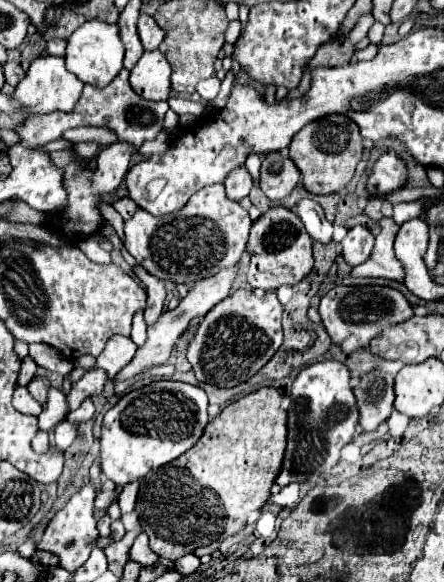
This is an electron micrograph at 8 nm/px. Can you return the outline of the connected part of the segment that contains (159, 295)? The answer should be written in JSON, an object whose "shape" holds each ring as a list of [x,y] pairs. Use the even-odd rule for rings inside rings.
{"shape":[[[143,267],[133,269],[135,275],[145,283],[147,287],[147,307],[145,307],[145,321],[147,325],[153,325],[155,319],[163,313],[163,301],[165,301],[165,283],[153,275],[149,275]]]}

